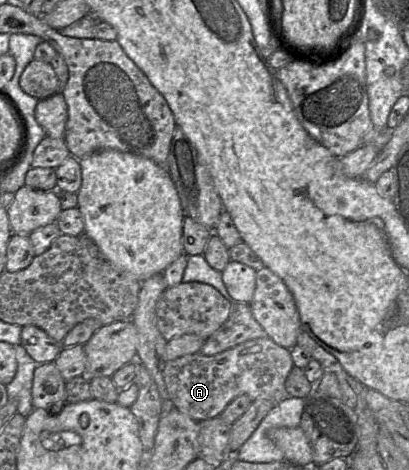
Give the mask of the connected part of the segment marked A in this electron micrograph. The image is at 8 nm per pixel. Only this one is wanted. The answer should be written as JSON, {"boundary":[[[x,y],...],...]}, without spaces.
{"boundary":[[[267,337],[248,340],[213,356],[197,353],[168,361],[164,364],[163,377],[168,399],[173,406],[195,421],[205,421],[219,417],[227,405],[240,395],[247,395],[252,401],[268,399],[276,405],[281,403],[289,397],[285,382],[293,367],[290,350]]]}

